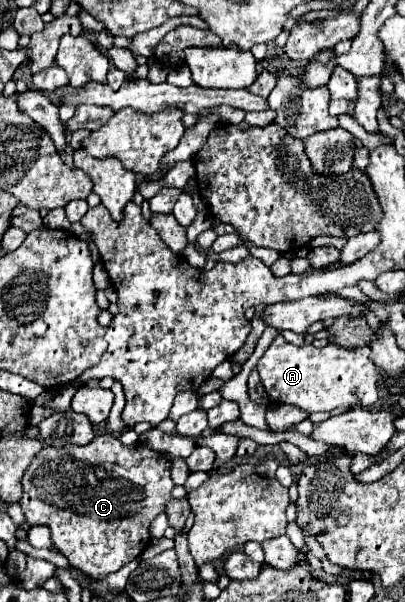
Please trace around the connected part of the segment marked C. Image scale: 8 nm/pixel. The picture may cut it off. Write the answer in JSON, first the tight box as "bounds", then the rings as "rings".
{"bounds":[20,433,174,579],"rings":[[[112,433],[96,435],[96,437],[92,439],[92,443],[84,445],[84,447],[80,447],[80,445],[66,445],[66,447],[60,447],[60,449],[56,449],[56,447],[44,447],[44,449],[32,459],[32,463],[28,465],[28,469],[26,469],[24,477],[22,477],[24,495],[22,495],[22,499],[20,499],[20,507],[22,507],[22,511],[24,511],[24,515],[26,515],[26,521],[28,521],[30,525],[46,525],[46,527],[50,527],[54,547],[56,547],[62,555],[66,555],[66,557],[70,559],[70,563],[72,563],[76,569],[80,569],[82,573],[92,575],[92,577],[96,577],[96,579],[104,579],[106,575],[118,571],[120,567],[124,567],[126,563],[130,563],[132,559],[136,559],[136,557],[148,547],[148,543],[150,543],[148,527],[150,527],[150,523],[154,521],[154,517],[164,511],[164,503],[170,499],[170,491],[172,491],[172,487],[174,487],[174,481],[170,479],[170,467],[172,467],[172,463],[170,463],[170,459],[168,459],[166,455],[162,455],[162,453],[158,453],[158,451],[154,453],[154,449],[146,447],[144,443],[136,443],[136,445],[132,445],[132,447],[126,447],[126,445],[122,445],[120,439],[118,439],[116,435],[112,435]]]}

